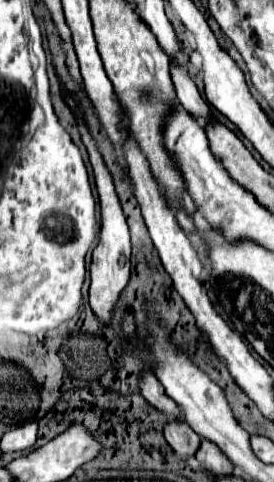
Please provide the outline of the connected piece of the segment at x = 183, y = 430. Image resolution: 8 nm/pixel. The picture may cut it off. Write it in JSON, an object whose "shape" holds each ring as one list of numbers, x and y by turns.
{"shape":[[171,421,165,427,165,439,175,451,175,455,179,455,185,463,199,451,201,437,185,421]]}

